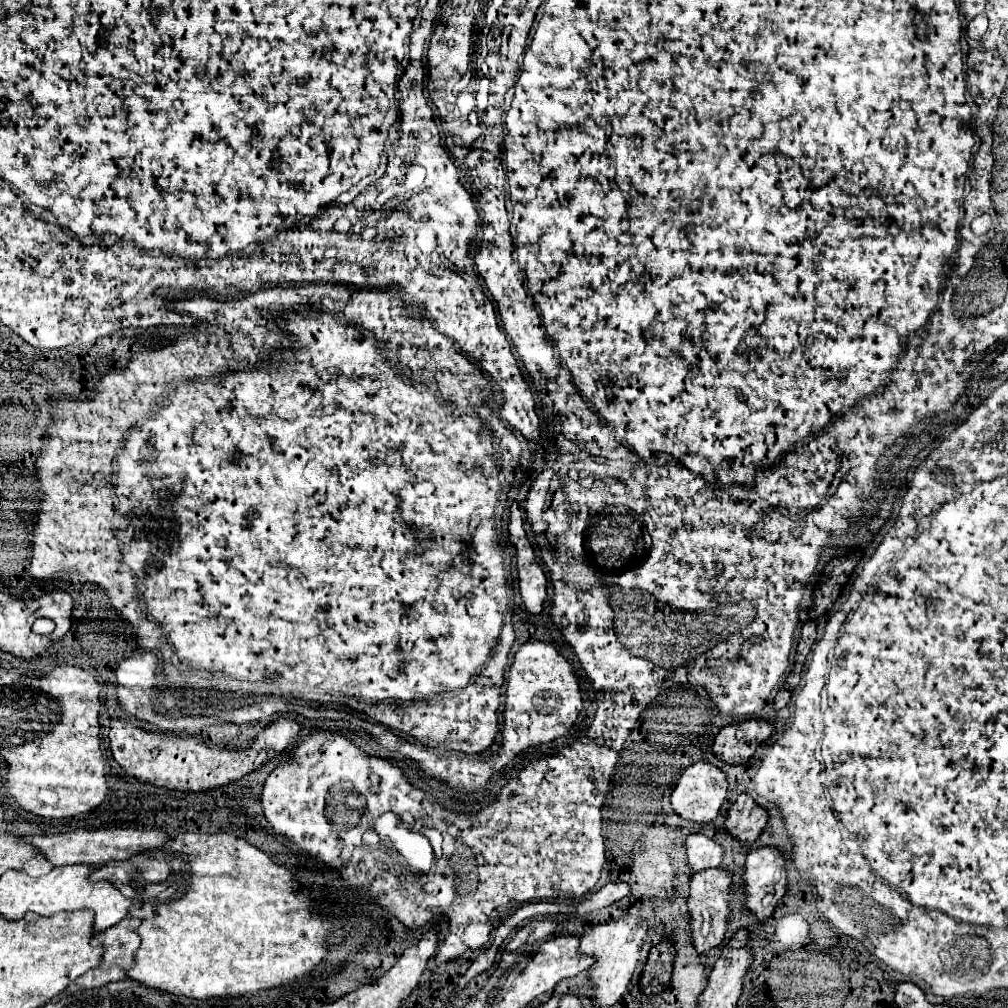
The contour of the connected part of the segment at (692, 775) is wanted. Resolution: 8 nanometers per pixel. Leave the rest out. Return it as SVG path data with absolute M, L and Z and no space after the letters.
M699 761L699 763L689 765L681 773L681 777L671 793L671 807L679 817L693 821L693 823L699 823L699 825L707 825L719 815L719 809L721 809L721 803L725 801L725 795L727 795L725 773L713 763Z

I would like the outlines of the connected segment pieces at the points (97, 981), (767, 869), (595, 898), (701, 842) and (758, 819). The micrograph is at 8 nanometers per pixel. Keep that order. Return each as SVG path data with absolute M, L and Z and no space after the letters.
M125 917L117 925L93 935L91 945L103 947L103 959L97 965L97 969L87 971L83 977L75 981L75 985L69 985L63 991L63 995L75 995L75 987L95 989L111 981L123 981L125 971L129 969L129 965L133 965L133 955L139 949L139 937L135 929L137 929L137 921Z
M751 847L743 871L745 909L759 923L767 921L787 891L785 859L773 847Z
M607 883L603 889L599 889L597 893L593 893L585 903L579 905L579 913L591 913L603 907L609 907L613 903L617 903L619 899L623 899L629 893L629 885L627 883Z
M693 833L685 839L685 855L687 865L697 873L703 869L715 869L723 861L723 847L719 847L713 839L703 833Z
M741 793L737 801L729 807L723 829L735 839L739 839L743 845L753 845L761 831L765 829L767 819L769 819L767 811L759 807L751 799L751 795Z

